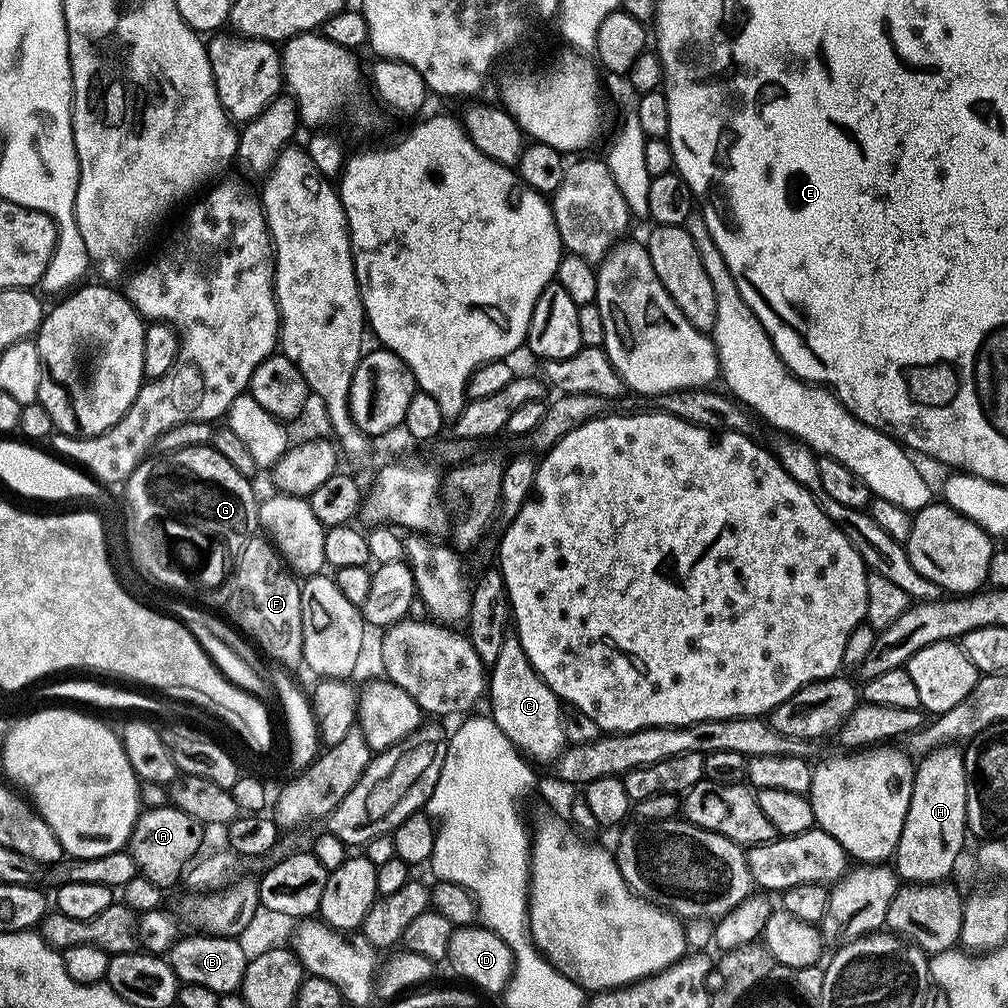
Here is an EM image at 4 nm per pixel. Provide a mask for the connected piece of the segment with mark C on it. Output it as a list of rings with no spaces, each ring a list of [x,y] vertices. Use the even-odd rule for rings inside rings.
[[[519,638],[505,639],[502,654],[498,654],[498,662],[491,667],[490,700],[491,698],[492,721],[500,727],[502,734],[506,734],[506,738],[510,738],[512,745],[537,765],[555,765],[560,755],[566,751],[566,712],[554,690],[546,686],[546,682],[534,670],[530,658],[526,658],[526,650],[522,648]]]

